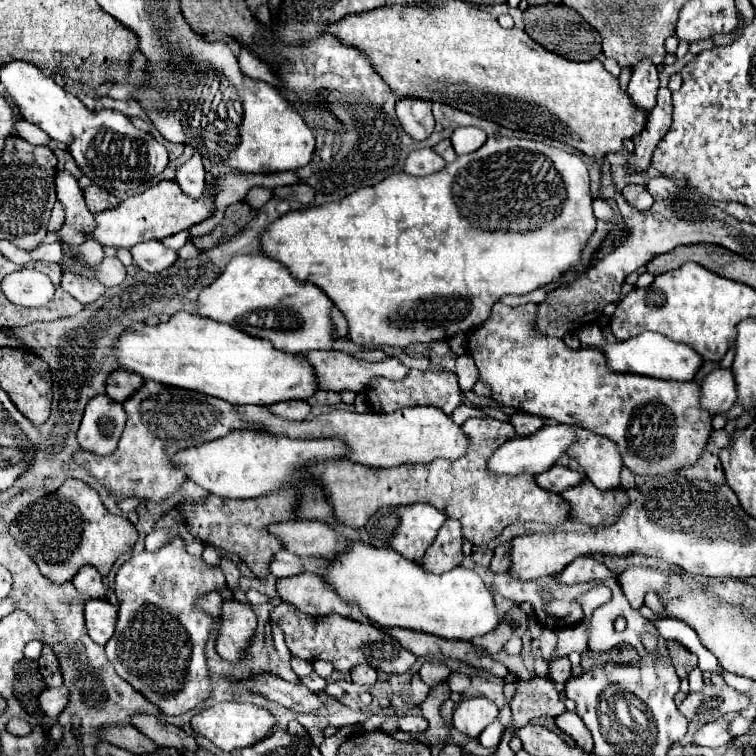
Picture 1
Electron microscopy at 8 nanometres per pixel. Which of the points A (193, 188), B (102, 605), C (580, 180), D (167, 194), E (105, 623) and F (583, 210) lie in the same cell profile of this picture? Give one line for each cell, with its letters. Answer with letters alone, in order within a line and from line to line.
A
B E
C F
D

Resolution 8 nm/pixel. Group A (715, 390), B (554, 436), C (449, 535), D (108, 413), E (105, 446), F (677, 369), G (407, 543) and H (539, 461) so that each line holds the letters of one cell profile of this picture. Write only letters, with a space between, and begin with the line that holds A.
A
B H
C
D E
F
G

